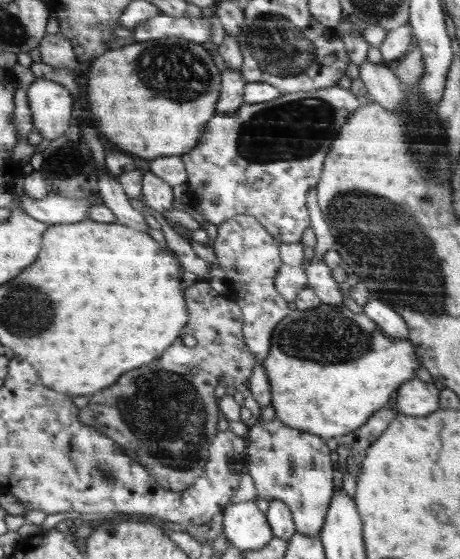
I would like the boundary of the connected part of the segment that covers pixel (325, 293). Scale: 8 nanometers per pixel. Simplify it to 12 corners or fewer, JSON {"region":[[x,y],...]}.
{"region":[[314,255],[305,269],[307,286],[322,303],[343,304],[332,272]]}

